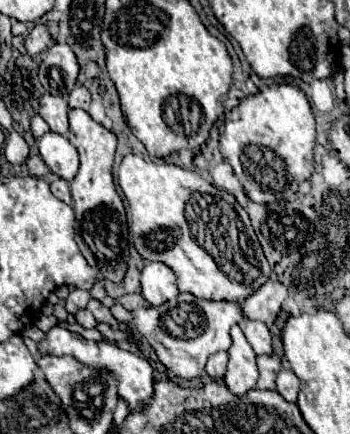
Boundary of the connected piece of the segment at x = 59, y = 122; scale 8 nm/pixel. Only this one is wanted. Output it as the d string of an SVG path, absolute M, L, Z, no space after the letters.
M44 94L40 98L40 110L38 114L48 122L52 132L58 134L68 134L68 102L64 96L52 96Z

